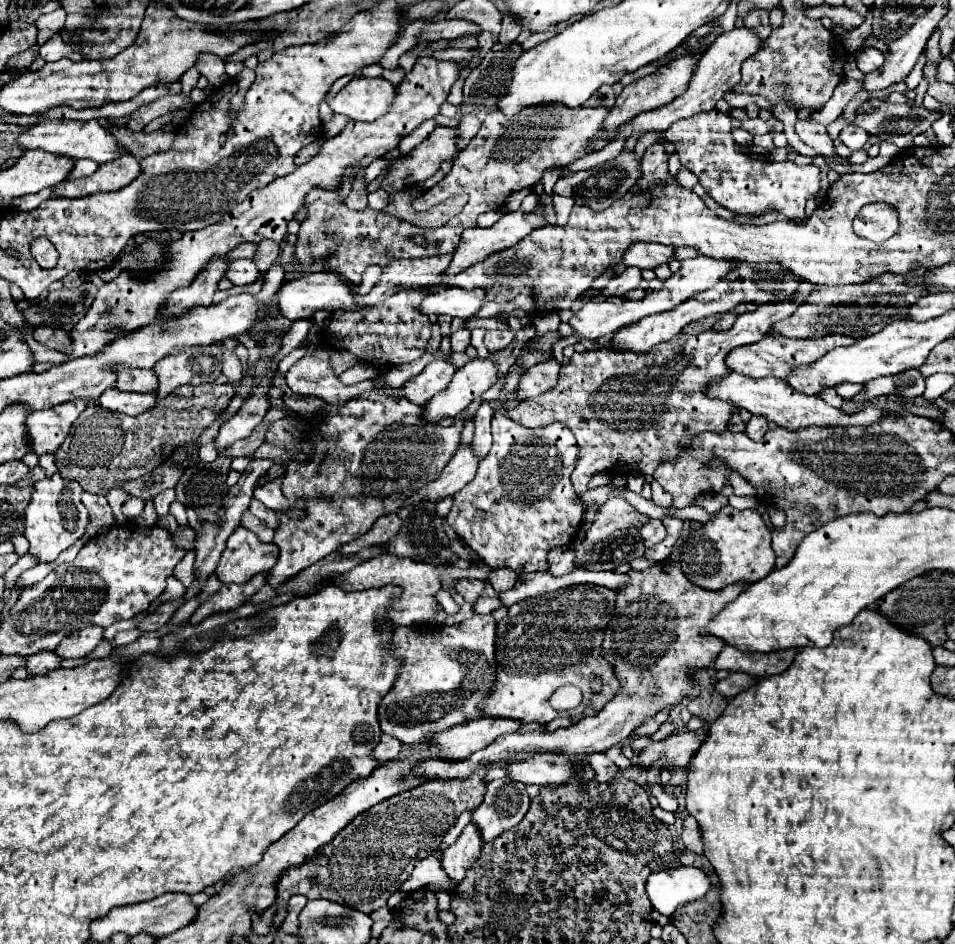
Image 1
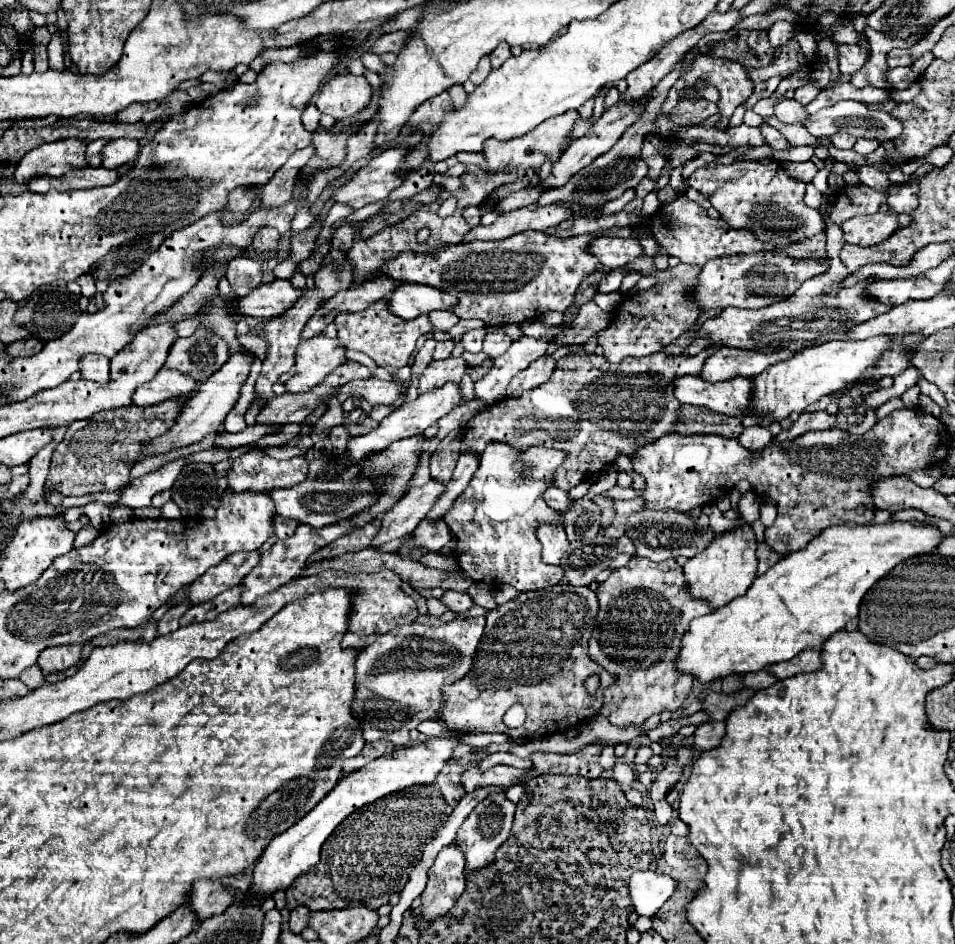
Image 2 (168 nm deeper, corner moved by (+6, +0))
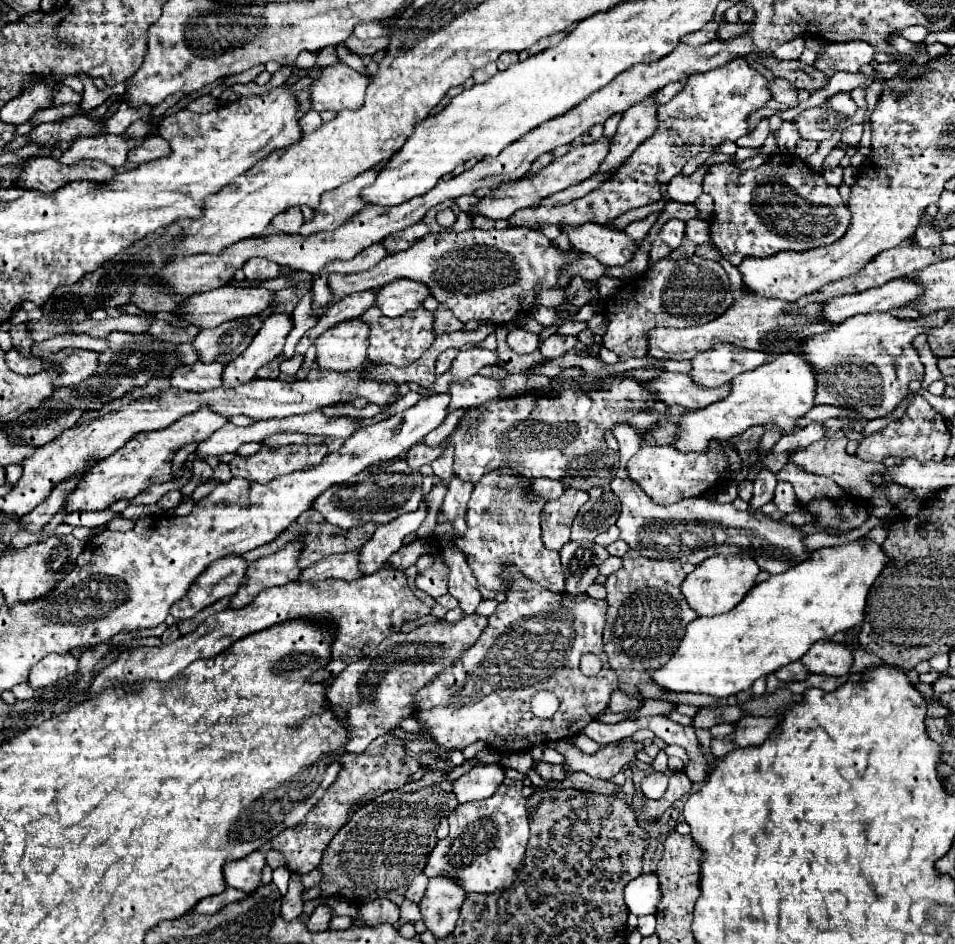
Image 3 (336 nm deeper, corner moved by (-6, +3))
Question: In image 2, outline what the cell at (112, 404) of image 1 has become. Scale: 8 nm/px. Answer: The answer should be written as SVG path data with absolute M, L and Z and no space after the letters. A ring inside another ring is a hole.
M161 367L153 381L141 385L133 393L135 405L157 405L167 401L169 397L187 397L195 391L197 381L193 377L185 377L185 373L177 373L177 369Z

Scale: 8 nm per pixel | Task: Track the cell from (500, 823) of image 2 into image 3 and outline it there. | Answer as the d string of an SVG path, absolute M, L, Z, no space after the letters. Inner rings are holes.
M507 778L485 802L459 804L449 814L451 832L435 846L425 866L425 874L429 878L437 876L439 872L453 874L459 878L461 886L465 886L467 894L489 894L501 888L509 888L513 884L515 870L523 862L529 840L529 820L525 798L521 796L521 786L521 780Z

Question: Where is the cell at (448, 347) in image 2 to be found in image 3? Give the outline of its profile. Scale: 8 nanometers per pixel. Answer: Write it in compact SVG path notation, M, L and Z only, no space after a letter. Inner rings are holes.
M449 348L449 350L445 350L439 358L437 358L437 376L439 374L443 374L445 370L449 370L449 366L451 366L451 362L453 362L453 358L459 354L459 348Z

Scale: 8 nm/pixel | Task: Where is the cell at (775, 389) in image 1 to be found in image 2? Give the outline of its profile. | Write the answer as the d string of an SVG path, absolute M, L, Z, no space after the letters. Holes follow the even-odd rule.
M685 375L677 377L673 387L675 397L681 403L707 407L733 417L741 417L745 405L751 401L751 381L745 377L735 377L723 383L707 383L695 375Z

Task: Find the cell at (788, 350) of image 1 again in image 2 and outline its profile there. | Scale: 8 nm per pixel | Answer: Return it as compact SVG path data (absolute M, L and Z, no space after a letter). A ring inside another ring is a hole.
M721 347L711 357L705 359L705 365L699 377L709 383L729 381L733 377L753 377L765 371L769 365L783 361L785 357L791 357L791 355L793 355L791 351L779 351L779 353L765 355L759 351Z

